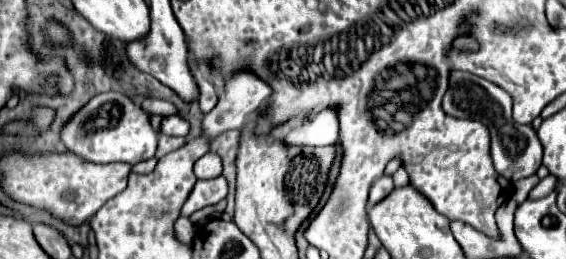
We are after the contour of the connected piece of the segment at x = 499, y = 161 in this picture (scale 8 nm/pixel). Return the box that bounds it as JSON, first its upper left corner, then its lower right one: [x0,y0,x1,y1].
[443,70,543,182]

